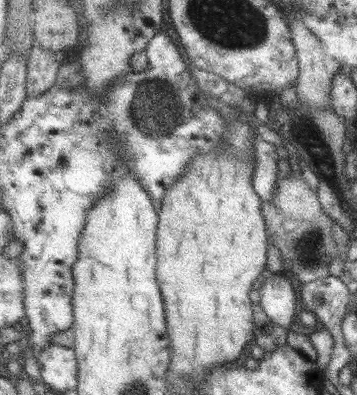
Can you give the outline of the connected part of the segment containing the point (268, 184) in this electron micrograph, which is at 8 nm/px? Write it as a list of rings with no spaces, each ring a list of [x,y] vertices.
[[[260,134],[253,136],[255,147],[257,148],[256,160],[258,164],[254,166],[254,176],[252,176],[252,186],[260,195],[260,199],[271,201],[275,197],[280,180],[280,166],[278,166],[278,154],[276,146],[262,140]]]

